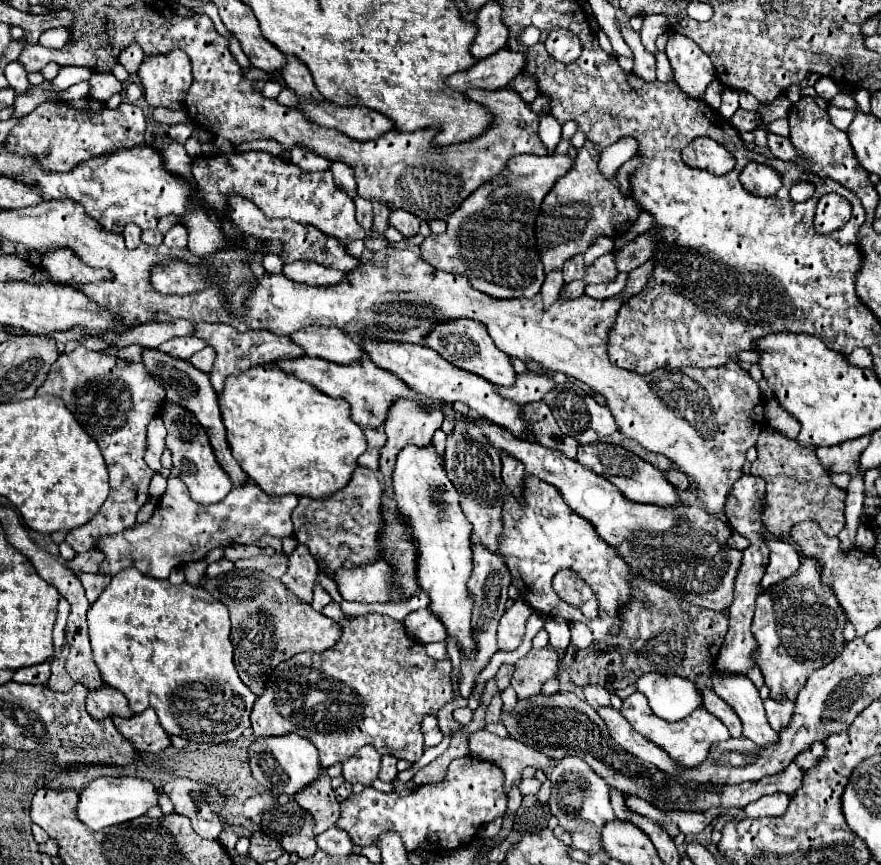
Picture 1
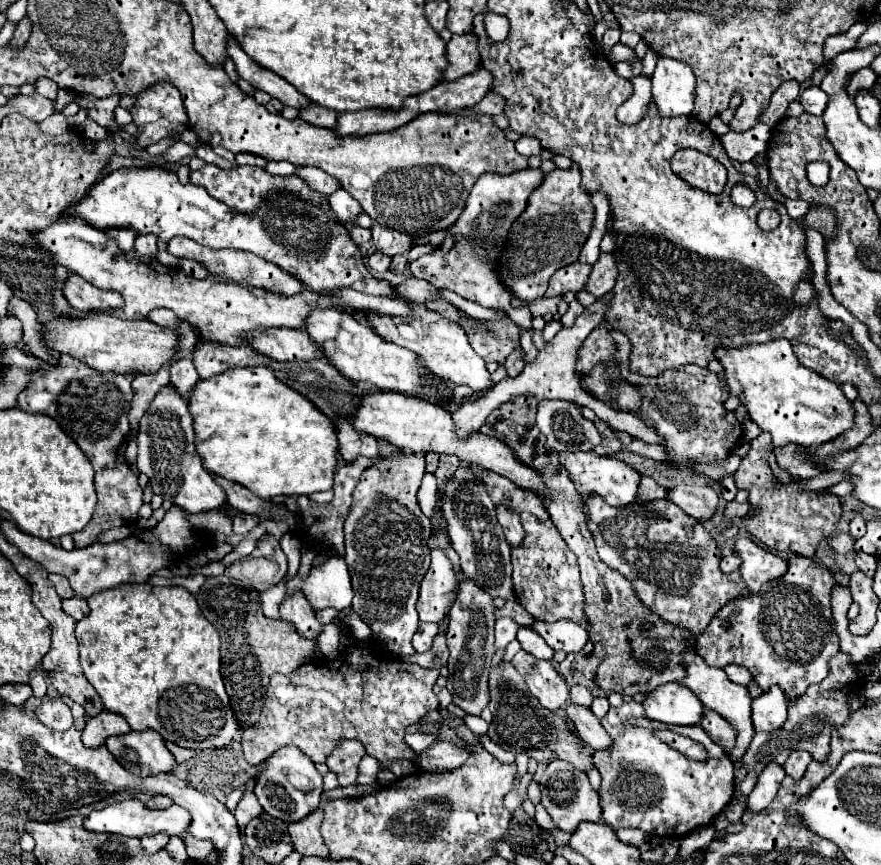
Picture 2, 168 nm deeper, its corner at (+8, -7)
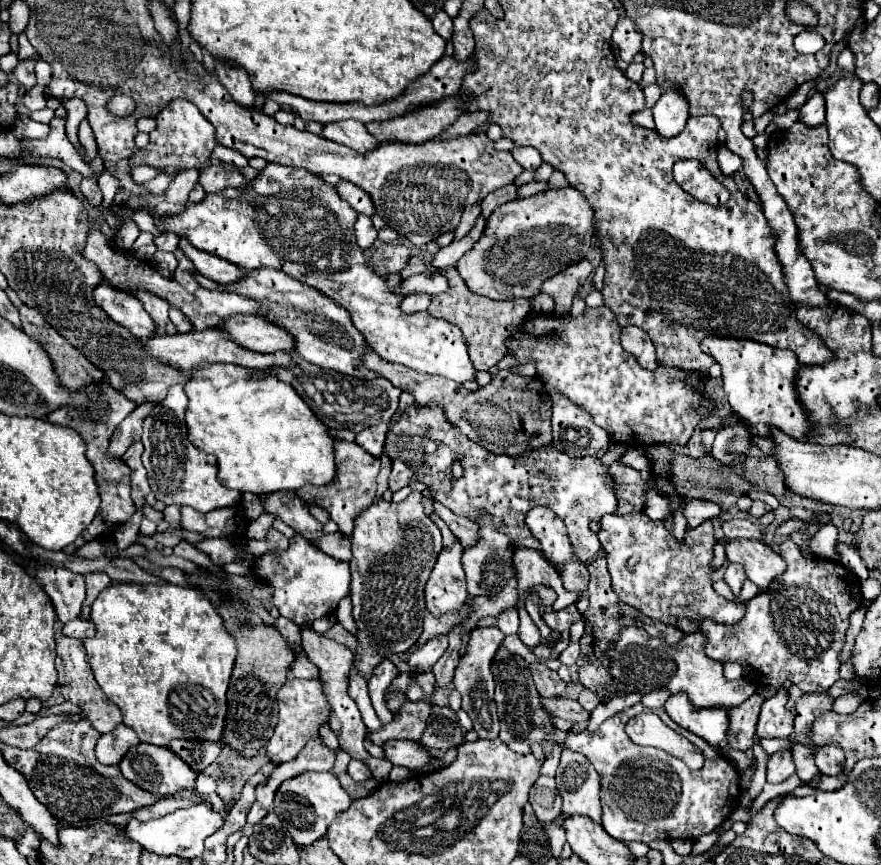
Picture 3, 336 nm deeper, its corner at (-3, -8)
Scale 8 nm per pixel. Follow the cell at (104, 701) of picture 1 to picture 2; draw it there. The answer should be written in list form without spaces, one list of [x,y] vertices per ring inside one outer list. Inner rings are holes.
[[[103,711],[97,715],[97,719],[89,719],[85,729],[83,729],[83,745],[85,747],[101,747],[107,737],[111,735],[125,735],[129,733],[131,727],[127,721],[115,713]]]

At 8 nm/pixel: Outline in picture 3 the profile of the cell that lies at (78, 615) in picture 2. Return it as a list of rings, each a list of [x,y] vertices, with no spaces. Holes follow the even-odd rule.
[[[76,616],[70,624],[64,624],[64,634],[68,636],[74,636],[74,638],[86,638],[86,636],[92,636],[94,632],[94,622],[90,618],[82,618],[82,616]]]

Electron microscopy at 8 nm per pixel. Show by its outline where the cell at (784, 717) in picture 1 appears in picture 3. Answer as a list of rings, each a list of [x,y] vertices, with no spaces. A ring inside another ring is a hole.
[[[780,688],[774,696],[764,700],[760,718],[758,718],[758,730],[756,734],[760,738],[788,738],[794,728],[794,714],[786,708],[788,702],[788,690]]]

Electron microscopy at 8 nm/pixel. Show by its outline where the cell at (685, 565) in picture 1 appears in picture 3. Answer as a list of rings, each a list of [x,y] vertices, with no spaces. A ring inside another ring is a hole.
[[[632,512],[632,514],[610,514],[602,516],[598,538],[602,548],[608,556],[608,572],[612,576],[612,590],[620,596],[622,602],[628,606],[640,610],[648,618],[654,618],[658,622],[670,624],[686,632],[698,632],[704,620],[714,620],[718,624],[736,624],[744,616],[746,602],[734,602],[718,596],[712,588],[712,560],[714,560],[714,532],[712,522],[706,520],[696,528],[688,528],[684,540],[674,540],[670,532],[666,532],[666,526],[662,520],[650,520],[644,512]]]

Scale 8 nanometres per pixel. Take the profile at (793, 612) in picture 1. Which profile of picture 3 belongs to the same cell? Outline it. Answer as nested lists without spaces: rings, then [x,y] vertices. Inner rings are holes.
[[[786,538],[780,544],[780,556],[788,562],[788,570],[782,576],[778,576],[778,580],[774,580],[770,588],[762,590],[746,604],[746,614],[738,624],[724,626],[714,624],[710,620],[702,624],[702,632],[708,642],[704,652],[708,658],[714,658],[722,664],[740,664],[744,668],[744,678],[750,684],[756,684],[758,688],[766,684],[780,688],[786,680],[790,680],[804,692],[826,692],[840,678],[840,650],[844,648],[848,616],[862,602],[860,580],[842,564],[824,558],[806,560],[800,554],[800,548],[792,542],[792,538]]]

